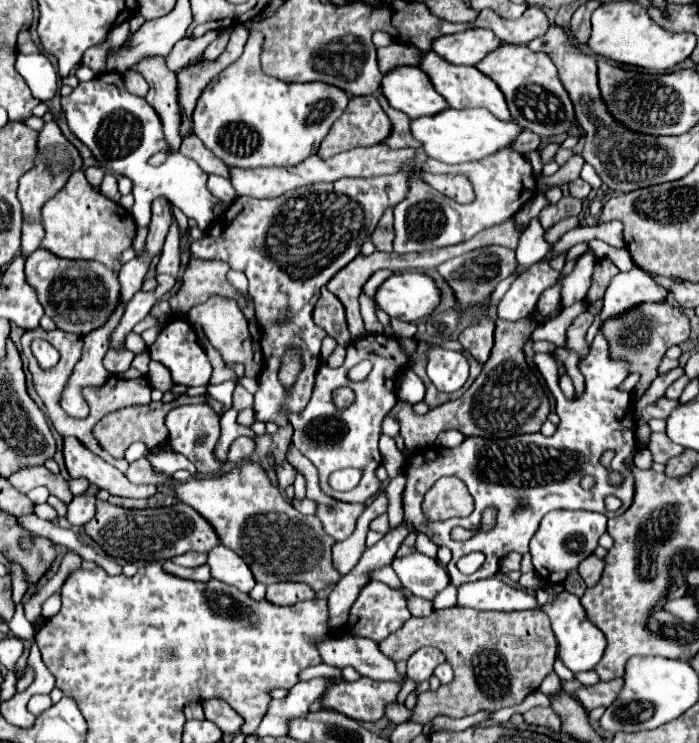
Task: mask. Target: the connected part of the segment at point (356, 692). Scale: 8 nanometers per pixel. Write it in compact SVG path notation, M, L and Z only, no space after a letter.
M360 677L354 683L338 679L328 687L320 705L324 709L336 709L338 713L362 723L378 721L384 715L384 705L396 701L398 691L398 683L372 681L368 677Z

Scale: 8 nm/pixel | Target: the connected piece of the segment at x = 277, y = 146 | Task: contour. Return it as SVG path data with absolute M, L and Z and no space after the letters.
M250 33L242 57L226 67L216 83L206 87L194 109L194 133L202 143L228 167L272 167L272 165L298 165L306 157L314 155L328 135L332 123L344 113L348 105L348 93L326 83L284 83L276 77L268 77L260 69L262 35Z

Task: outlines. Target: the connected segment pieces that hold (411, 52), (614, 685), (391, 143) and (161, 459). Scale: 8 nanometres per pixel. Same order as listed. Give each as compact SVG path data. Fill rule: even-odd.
M390 43L386 47L378 49L378 65L380 71L386 73L388 69L396 65L416 65L418 63L418 49L406 47L400 43Z
M612 679L608 683L600 681L590 687L580 687L580 689L576 689L574 699L580 701L586 711L592 711L594 707L606 707L616 699L618 691L622 689L622 683L624 683L622 679Z
M378 91L376 93L382 109L388 111L388 117L390 117L390 123L392 123L392 133L390 137L384 141L384 145L388 145L390 149L404 149L404 147L420 147L420 143L410 135L410 119L406 117L406 113L400 113L396 109L392 109L388 105L388 101L382 97L382 93Z
M160 451L160 453L146 453L144 457L148 457L154 473L162 473L162 475L174 475L178 470L187 470L192 475L196 473L194 463L188 461L184 455L176 453L176 451Z

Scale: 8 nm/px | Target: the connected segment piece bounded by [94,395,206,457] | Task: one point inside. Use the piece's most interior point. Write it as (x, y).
(115, 432)

